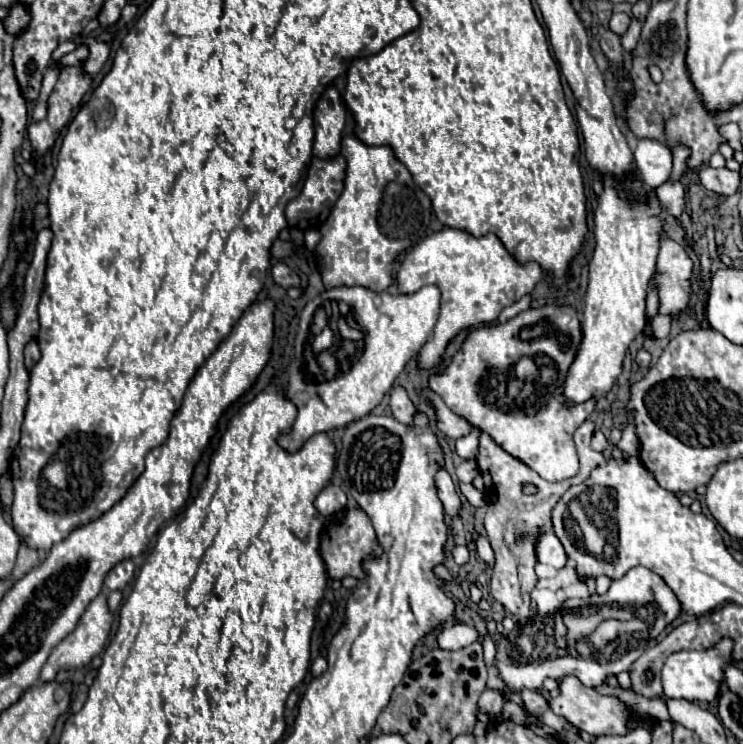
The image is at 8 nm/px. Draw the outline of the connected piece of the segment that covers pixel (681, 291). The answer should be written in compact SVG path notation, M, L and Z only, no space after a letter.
M663 236L659 260L657 260L657 274L651 280L653 284L659 286L661 314L673 316L687 306L691 270L693 270L693 262L689 260L685 248Z

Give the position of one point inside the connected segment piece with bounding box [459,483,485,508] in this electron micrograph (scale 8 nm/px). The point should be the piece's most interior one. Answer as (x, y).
(476, 498)

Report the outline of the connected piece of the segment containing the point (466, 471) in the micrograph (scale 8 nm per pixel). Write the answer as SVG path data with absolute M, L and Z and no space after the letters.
M465 460L463 464L457 466L457 478L459 482L473 482L473 478L477 476L477 462L475 460Z

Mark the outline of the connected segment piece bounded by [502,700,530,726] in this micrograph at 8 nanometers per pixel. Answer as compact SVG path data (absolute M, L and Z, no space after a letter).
M507 700L502 710L505 720L513 721L519 725L530 726L522 708L511 700Z

